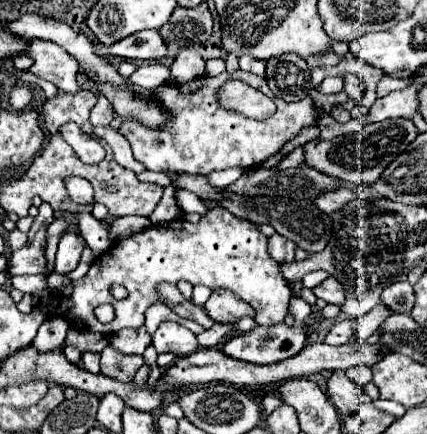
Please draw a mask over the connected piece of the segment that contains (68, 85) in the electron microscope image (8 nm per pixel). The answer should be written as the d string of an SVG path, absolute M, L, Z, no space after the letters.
M29 40L27 52L33 58L33 66L29 68L31 74L55 84L65 92L79 90L75 82L79 64L65 50L61 50L61 46L45 40Z

